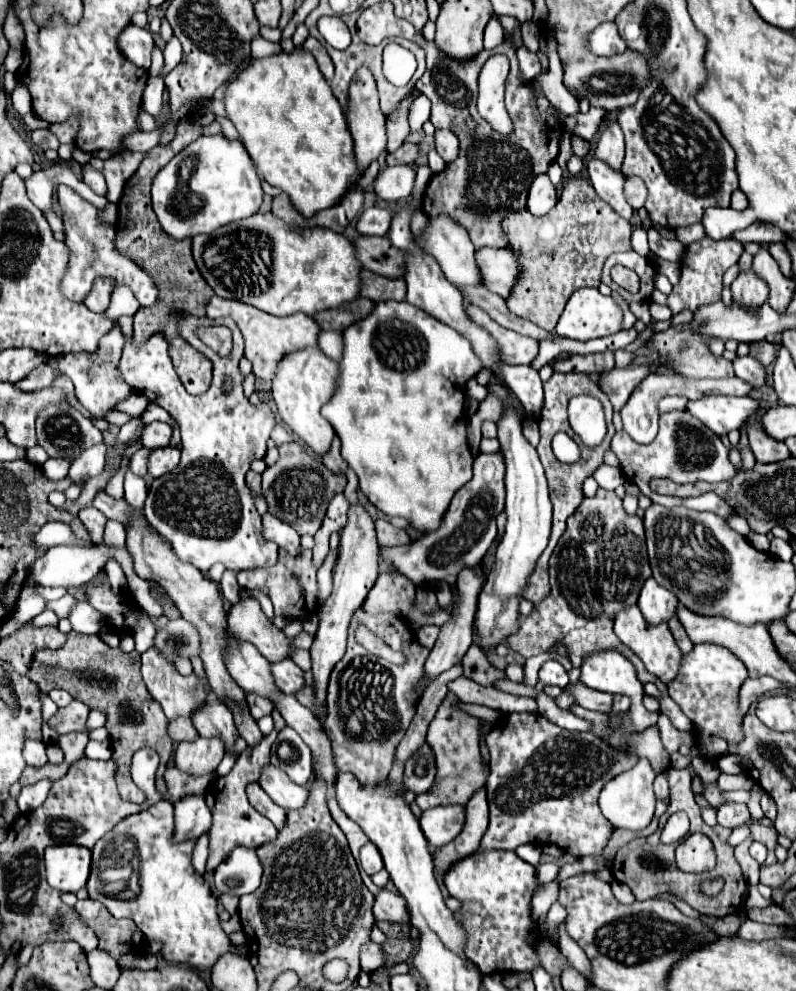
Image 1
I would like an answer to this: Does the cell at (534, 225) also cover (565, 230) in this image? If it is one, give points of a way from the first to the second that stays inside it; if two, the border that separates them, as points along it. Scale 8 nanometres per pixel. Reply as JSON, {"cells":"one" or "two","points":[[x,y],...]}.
{"cells":"one","points":[[549,234]]}

